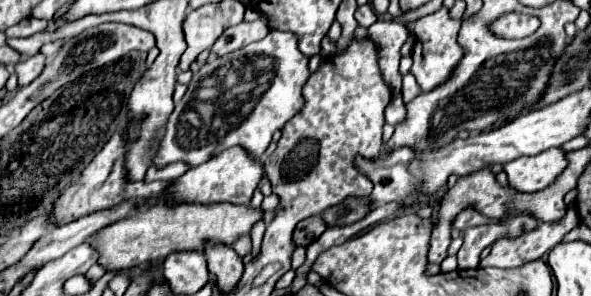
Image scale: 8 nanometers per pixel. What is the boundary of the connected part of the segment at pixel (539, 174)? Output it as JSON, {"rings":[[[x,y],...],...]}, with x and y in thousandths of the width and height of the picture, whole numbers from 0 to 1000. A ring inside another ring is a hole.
{"rings":[[[924,503],[900,530],[876,530],[853,557],[860,625],[873,645],[914,645],[927,632],[961,557],[954,510]]]}

